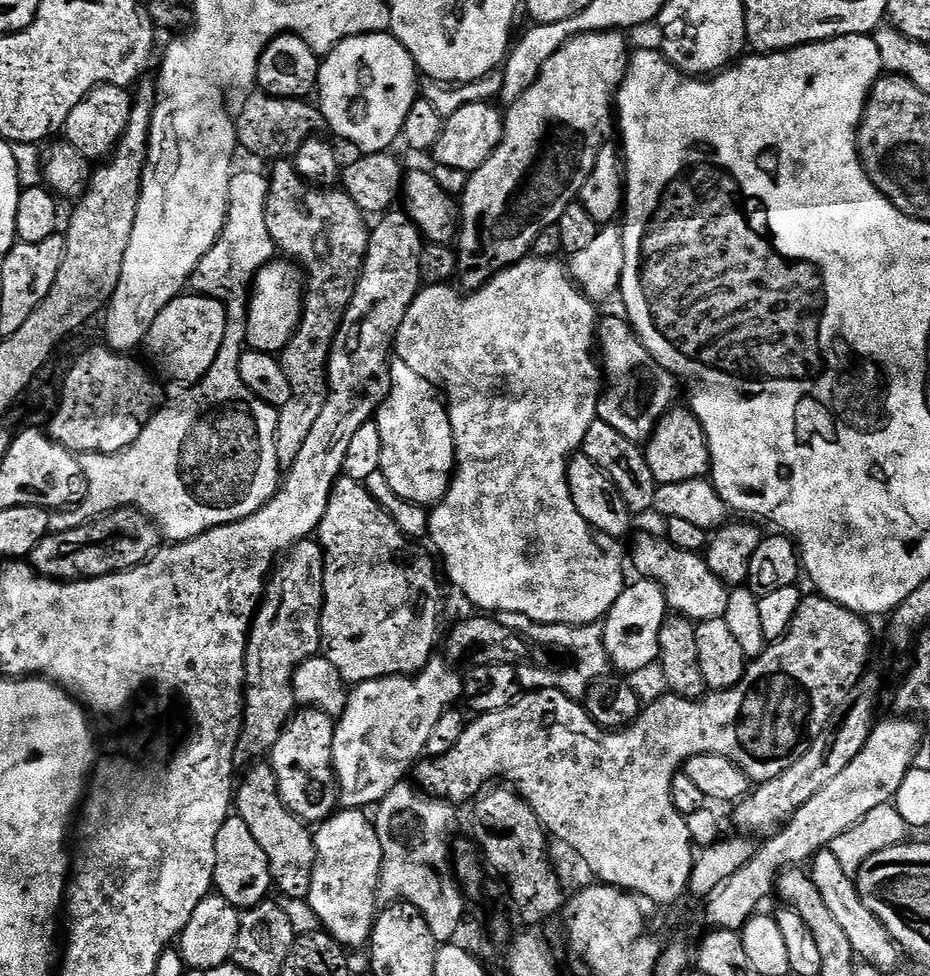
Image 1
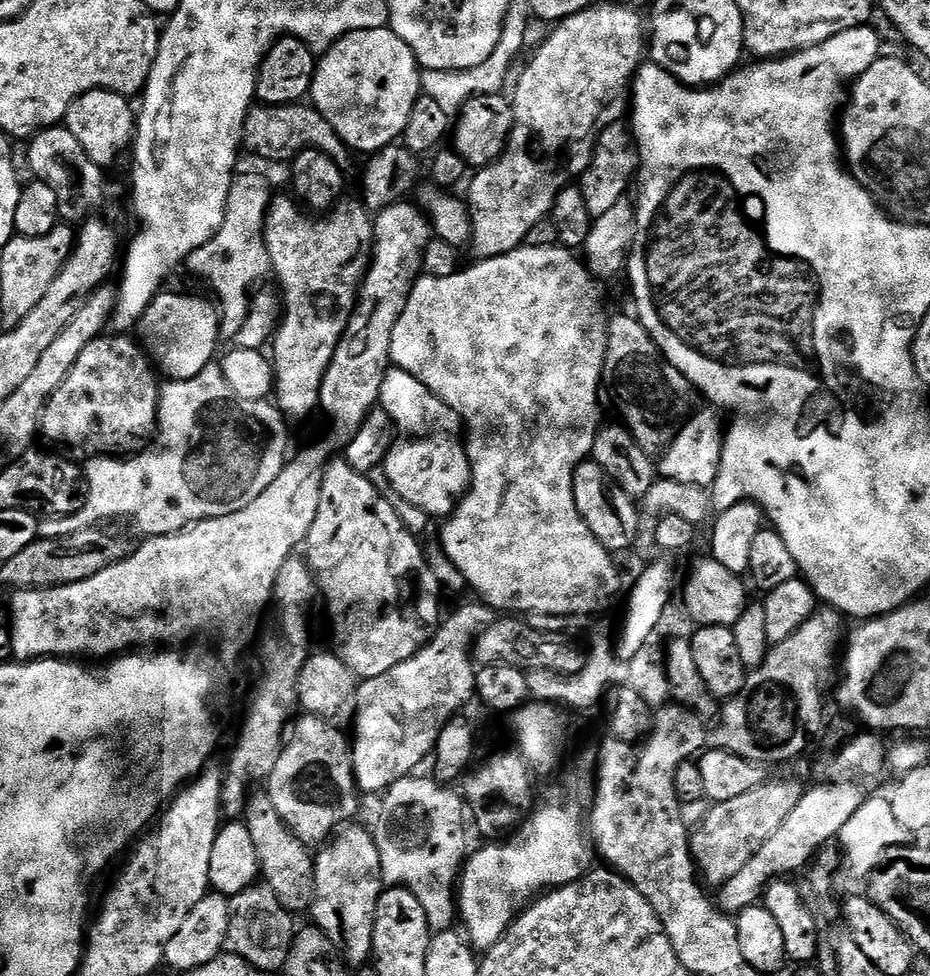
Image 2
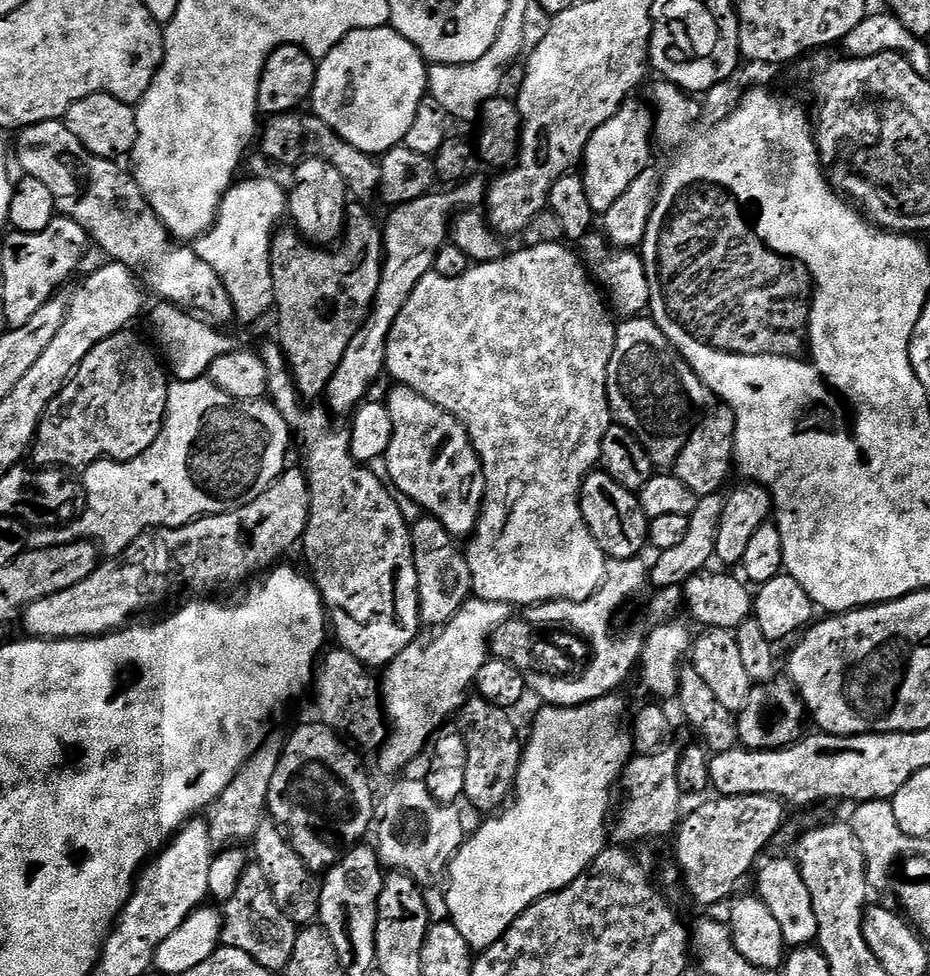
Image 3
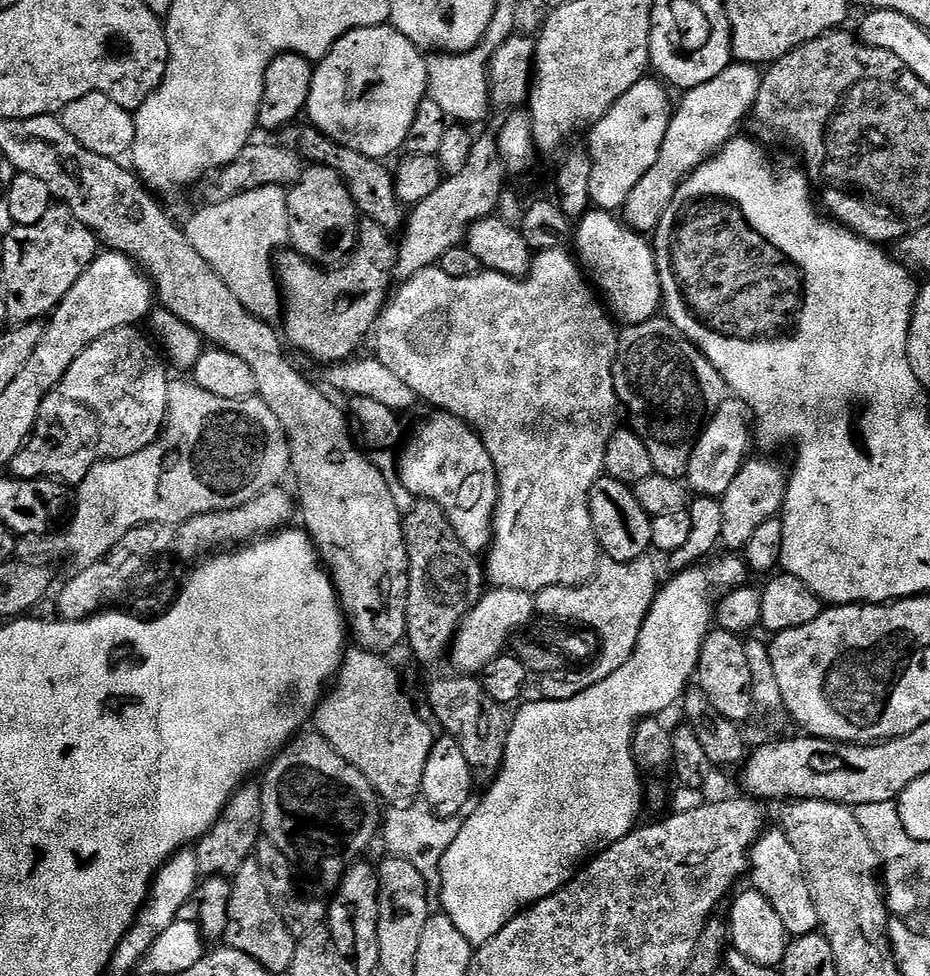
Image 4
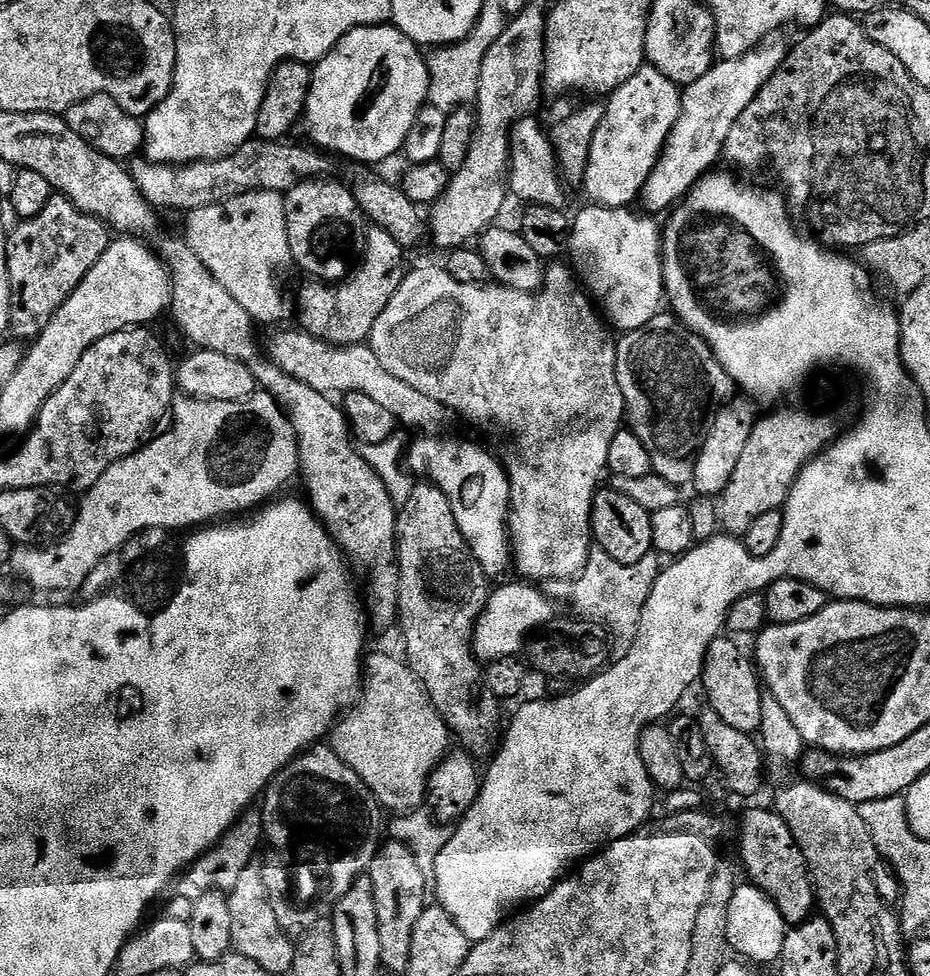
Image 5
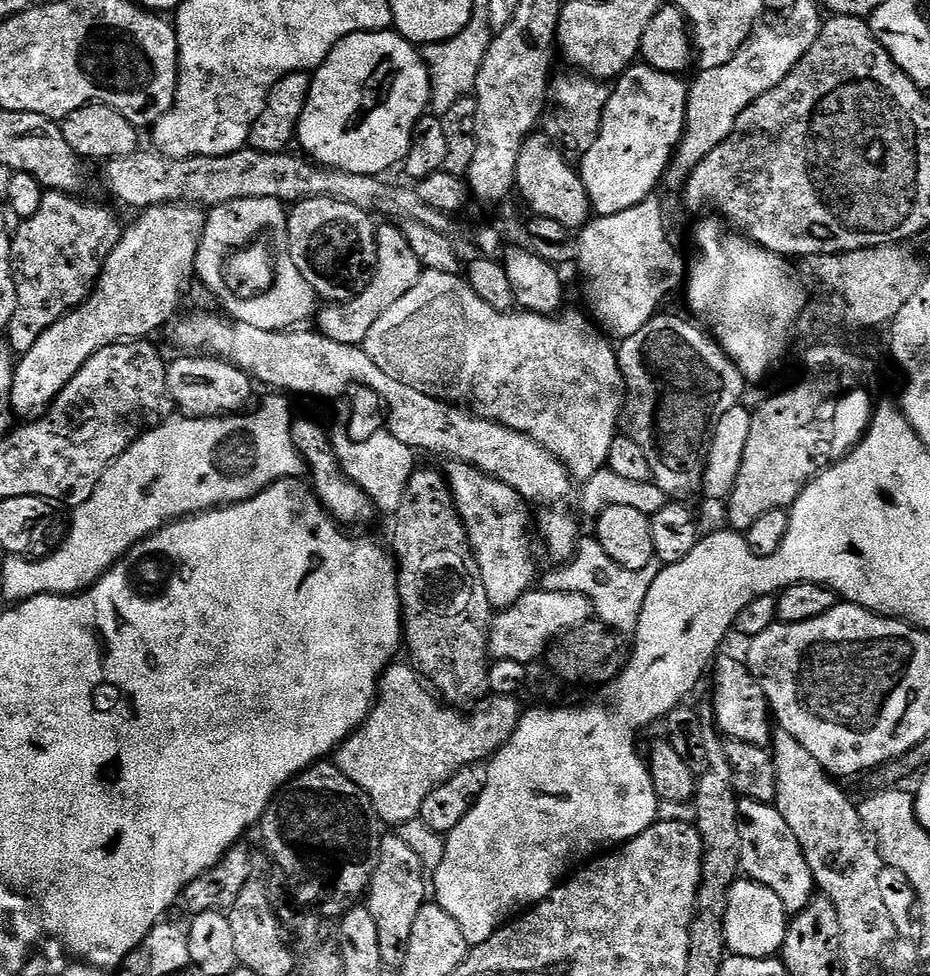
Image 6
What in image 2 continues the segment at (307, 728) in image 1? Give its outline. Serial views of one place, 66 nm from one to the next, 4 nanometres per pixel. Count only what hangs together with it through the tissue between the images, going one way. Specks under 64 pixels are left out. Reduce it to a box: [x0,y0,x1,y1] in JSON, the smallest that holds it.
[266,715,362,846]

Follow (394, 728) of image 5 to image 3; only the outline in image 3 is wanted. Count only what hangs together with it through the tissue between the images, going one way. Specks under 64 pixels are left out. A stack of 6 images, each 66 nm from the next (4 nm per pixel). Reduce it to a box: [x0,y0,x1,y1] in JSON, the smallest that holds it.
[314,646,382,740]

